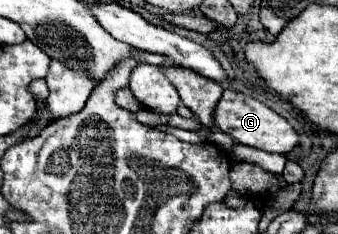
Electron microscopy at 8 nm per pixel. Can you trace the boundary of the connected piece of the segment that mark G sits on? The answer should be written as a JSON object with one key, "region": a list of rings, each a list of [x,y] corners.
{"region":[[[224,90],[220,102],[216,104],[216,110],[214,110],[214,126],[220,132],[232,136],[234,142],[252,146],[252,148],[260,148],[266,152],[288,154],[298,144],[298,134],[282,116],[278,116],[274,110],[270,110],[262,102],[250,98],[242,92],[236,92],[236,90]]]}

